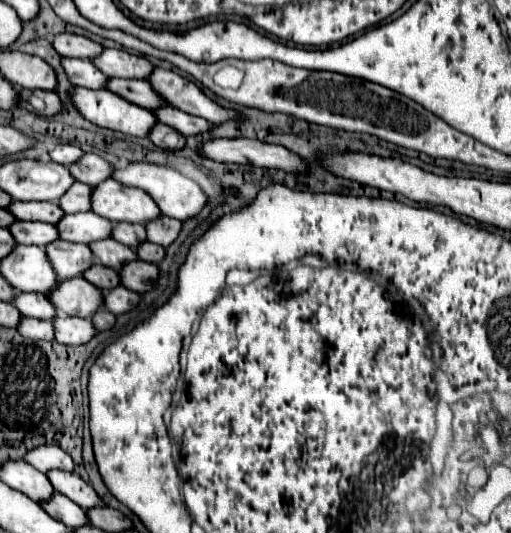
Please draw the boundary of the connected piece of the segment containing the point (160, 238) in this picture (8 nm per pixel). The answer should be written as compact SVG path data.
M159 217L155 221L145 223L147 233L149 233L149 241L157 243L157 245L163 245L163 247L169 247L177 239L177 235L181 231L181 225L183 225L181 221L171 219L171 217Z

